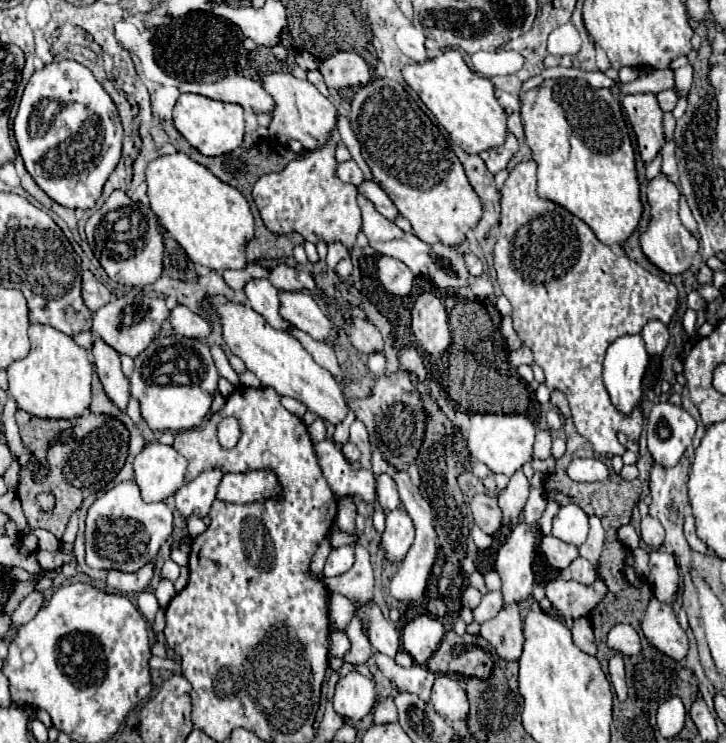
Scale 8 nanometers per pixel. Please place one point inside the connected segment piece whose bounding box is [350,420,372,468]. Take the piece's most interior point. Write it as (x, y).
(358, 435)

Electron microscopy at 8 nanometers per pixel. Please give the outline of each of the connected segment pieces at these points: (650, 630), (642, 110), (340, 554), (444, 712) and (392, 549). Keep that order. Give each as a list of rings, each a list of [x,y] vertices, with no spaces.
[[[652,598],[642,622],[642,632],[652,646],[656,646],[660,652],[674,658],[676,662],[686,658],[688,636],[680,628],[674,608],[670,604]]]
[[[654,92],[646,94],[624,94],[622,106],[626,110],[628,122],[634,128],[638,154],[644,164],[650,164],[664,146],[664,126],[662,108]]]
[[[342,546],[342,548],[334,548],[326,560],[324,566],[324,576],[332,576],[334,572],[346,572],[354,562],[354,554],[350,546]]]
[[[440,674],[432,686],[432,706],[446,720],[464,720],[468,716],[468,700],[462,684]]]
[[[404,506],[392,510],[386,514],[386,530],[382,534],[382,548],[386,552],[386,558],[392,562],[400,562],[406,552],[410,550],[414,540],[414,528],[412,518],[408,512],[404,512]]]

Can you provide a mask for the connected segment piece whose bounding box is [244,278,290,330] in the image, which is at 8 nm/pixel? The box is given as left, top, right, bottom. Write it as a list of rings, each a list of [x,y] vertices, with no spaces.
[[[252,278],[252,280],[246,284],[244,292],[246,292],[246,298],[248,298],[250,306],[252,306],[258,314],[262,314],[274,328],[286,330],[286,328],[290,326],[290,324],[288,324],[286,320],[282,320],[280,314],[278,314],[278,306],[280,306],[280,302],[278,302],[278,290],[276,290],[266,278],[264,278],[264,280]]]

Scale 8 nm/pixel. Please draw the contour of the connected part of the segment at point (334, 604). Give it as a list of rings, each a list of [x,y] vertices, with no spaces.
[[[330,592],[328,596],[328,608],[330,608],[330,618],[334,620],[334,628],[338,630],[344,630],[352,618],[352,604],[346,596],[342,594],[336,594],[336,592]]]

